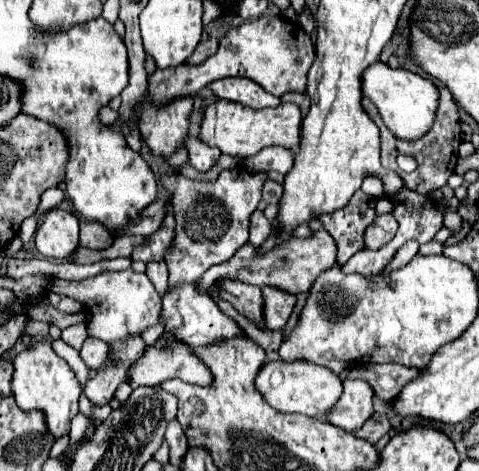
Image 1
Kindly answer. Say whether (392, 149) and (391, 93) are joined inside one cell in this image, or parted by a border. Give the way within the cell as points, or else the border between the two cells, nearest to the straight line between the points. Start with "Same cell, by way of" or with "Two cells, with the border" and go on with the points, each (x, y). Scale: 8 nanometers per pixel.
Two cells, with the border (364, 98), (370, 99), (378, 107), (380, 116), (388, 130), (396, 138), (403, 141), (419, 140), (422, 136), (425, 136), (432, 129), (436, 118)

